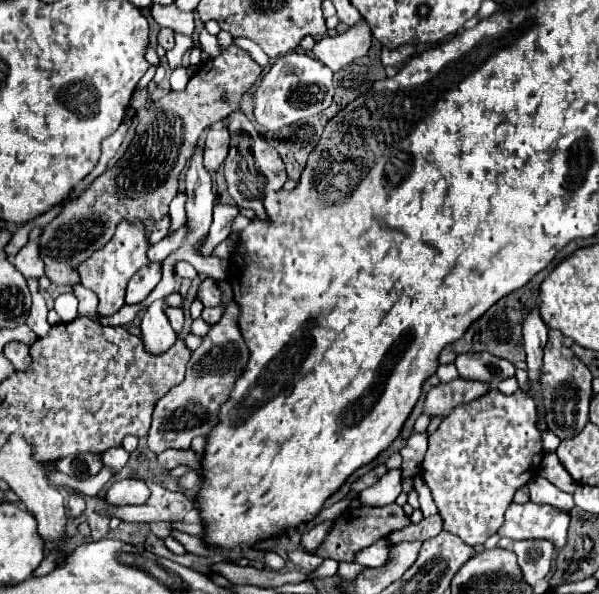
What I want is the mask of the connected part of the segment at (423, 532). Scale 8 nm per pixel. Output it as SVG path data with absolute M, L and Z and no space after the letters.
M432 514L428 518L422 518L418 524L410 524L402 530L396 530L392 534L388 534L388 542L392 540L392 544L398 544L402 540L428 540L436 534L442 532L442 526L444 526L444 520L440 514Z

